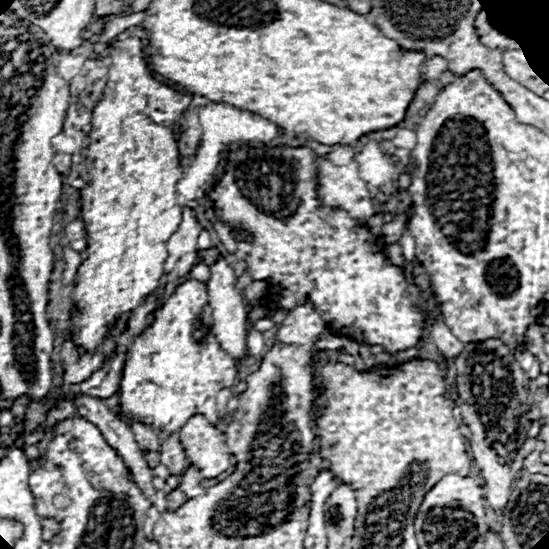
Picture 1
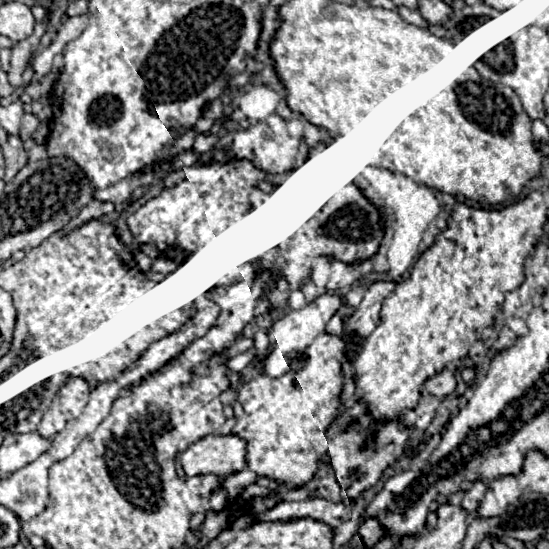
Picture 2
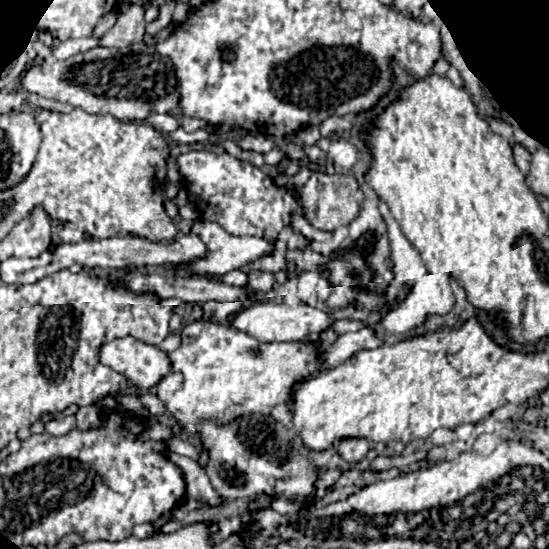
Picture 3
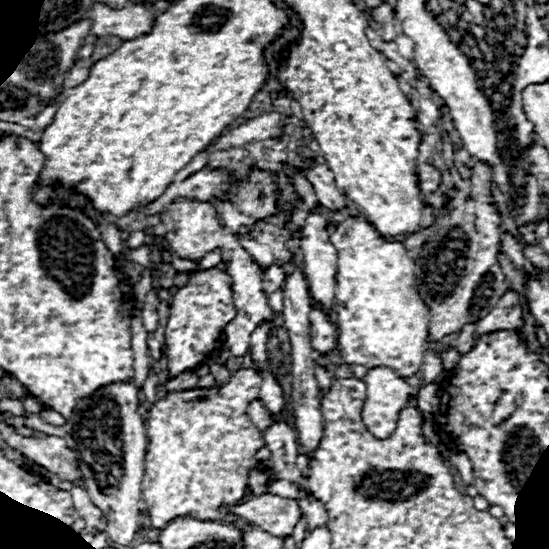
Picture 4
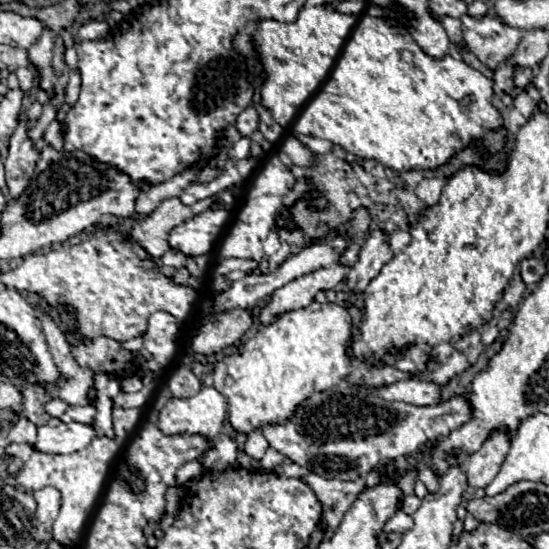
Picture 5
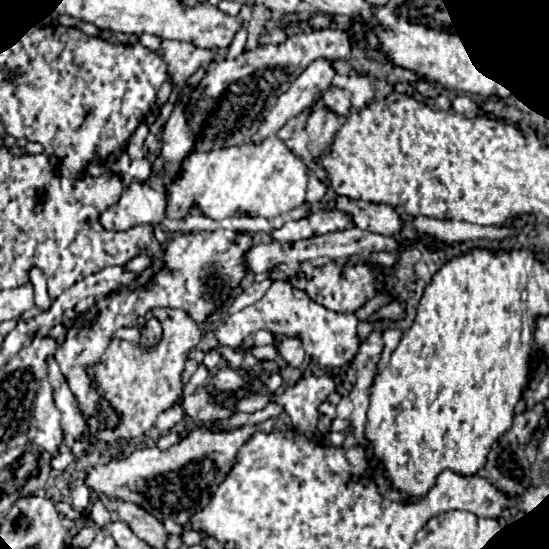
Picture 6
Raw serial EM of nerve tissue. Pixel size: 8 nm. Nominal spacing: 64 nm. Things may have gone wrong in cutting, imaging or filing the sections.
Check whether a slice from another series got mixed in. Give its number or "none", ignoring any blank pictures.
none

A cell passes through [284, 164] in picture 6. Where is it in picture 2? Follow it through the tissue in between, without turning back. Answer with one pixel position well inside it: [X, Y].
[290, 423]

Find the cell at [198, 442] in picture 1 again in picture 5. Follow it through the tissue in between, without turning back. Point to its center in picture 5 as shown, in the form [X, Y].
[204, 416]

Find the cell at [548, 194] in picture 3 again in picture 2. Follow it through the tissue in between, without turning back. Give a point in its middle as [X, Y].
[436, 12]

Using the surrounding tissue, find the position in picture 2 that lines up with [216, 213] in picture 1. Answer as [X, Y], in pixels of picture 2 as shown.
[363, 276]

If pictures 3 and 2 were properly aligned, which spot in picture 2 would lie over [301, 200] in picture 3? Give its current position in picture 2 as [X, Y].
[244, 168]

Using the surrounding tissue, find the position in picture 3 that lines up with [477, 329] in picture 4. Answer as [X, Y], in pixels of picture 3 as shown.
[194, 462]

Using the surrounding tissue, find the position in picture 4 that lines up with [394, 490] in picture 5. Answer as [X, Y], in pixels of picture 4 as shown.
[527, 254]

